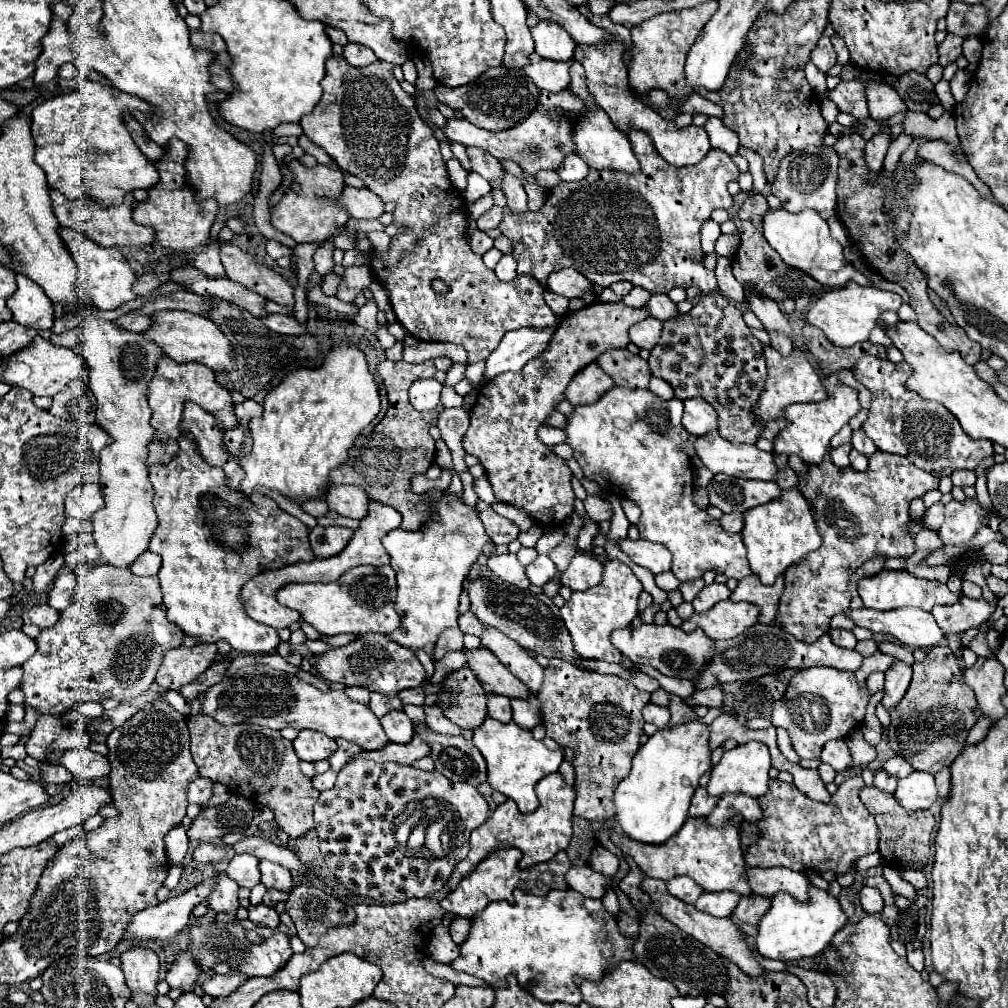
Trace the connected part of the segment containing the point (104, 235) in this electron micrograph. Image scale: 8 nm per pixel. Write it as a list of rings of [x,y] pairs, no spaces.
[[[50,191],[50,197],[52,197],[54,215],[62,227],[72,227],[80,233],[86,233],[86,237],[90,237],[102,247],[146,247],[154,243],[154,229],[146,225],[138,225],[132,219],[132,195],[124,195],[124,201],[120,205],[114,205],[114,209],[102,209],[90,199],[70,201],[62,197],[62,193],[56,193],[56,191]]]

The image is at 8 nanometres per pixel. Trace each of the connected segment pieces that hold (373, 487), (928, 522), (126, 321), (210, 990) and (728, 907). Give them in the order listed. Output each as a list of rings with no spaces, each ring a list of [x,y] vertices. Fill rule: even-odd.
[[[386,359],[378,365],[378,373],[386,385],[390,407],[384,419],[366,437],[360,435],[354,441],[346,463],[340,469],[334,469],[330,479],[340,479],[350,485],[354,485],[354,479],[360,479],[360,485],[366,489],[368,497],[394,507],[402,515],[402,529],[412,531],[422,527],[430,517],[424,497],[410,491],[410,479],[412,475],[425,474],[434,463],[434,439],[430,437],[428,427],[436,419],[436,413],[416,411],[408,401],[408,387],[416,379],[434,377],[436,367],[432,365],[432,361],[414,365],[406,361]]]
[[[941,502],[935,503],[925,511],[925,527],[937,531],[944,520],[944,505]]]
[[[126,313],[126,315],[118,317],[114,323],[116,325],[122,325],[122,329],[130,329],[134,333],[142,333],[142,331],[148,329],[150,317],[152,315],[132,315],[132,313]]]
[[[226,973],[226,975],[212,975],[208,981],[204,981],[204,991],[210,997],[222,997],[234,993],[240,985],[244,985],[248,977],[242,977],[242,973]]]
[[[704,893],[696,901],[696,909],[706,911],[714,917],[728,917],[734,911],[734,905],[738,905],[738,901],[738,893]]]

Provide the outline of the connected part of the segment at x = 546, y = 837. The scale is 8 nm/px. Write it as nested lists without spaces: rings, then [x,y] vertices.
[[[552,773],[548,777],[541,779],[535,786],[535,792],[539,798],[540,805],[534,813],[524,815],[518,811],[518,807],[514,805],[514,801],[506,801],[502,805],[496,807],[496,811],[486,819],[486,823],[478,829],[472,831],[470,837],[470,853],[466,859],[462,859],[458,863],[458,867],[454,869],[448,885],[442,889],[442,893],[452,891],[458,881],[462,877],[466,877],[476,865],[478,861],[482,861],[490,851],[494,851],[500,843],[510,843],[512,847],[522,851],[522,859],[520,859],[520,869],[528,869],[536,863],[544,863],[550,861],[558,851],[566,849],[570,839],[572,839],[572,807],[574,807],[574,799],[576,799],[576,791],[564,783],[564,777],[560,773]]]

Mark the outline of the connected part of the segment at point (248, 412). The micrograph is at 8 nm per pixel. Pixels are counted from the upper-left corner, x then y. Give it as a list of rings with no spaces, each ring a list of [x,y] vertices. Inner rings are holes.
[[[246,399],[244,403],[238,403],[234,411],[236,411],[238,419],[242,419],[242,417],[262,417],[262,405],[256,403],[254,399]]]

